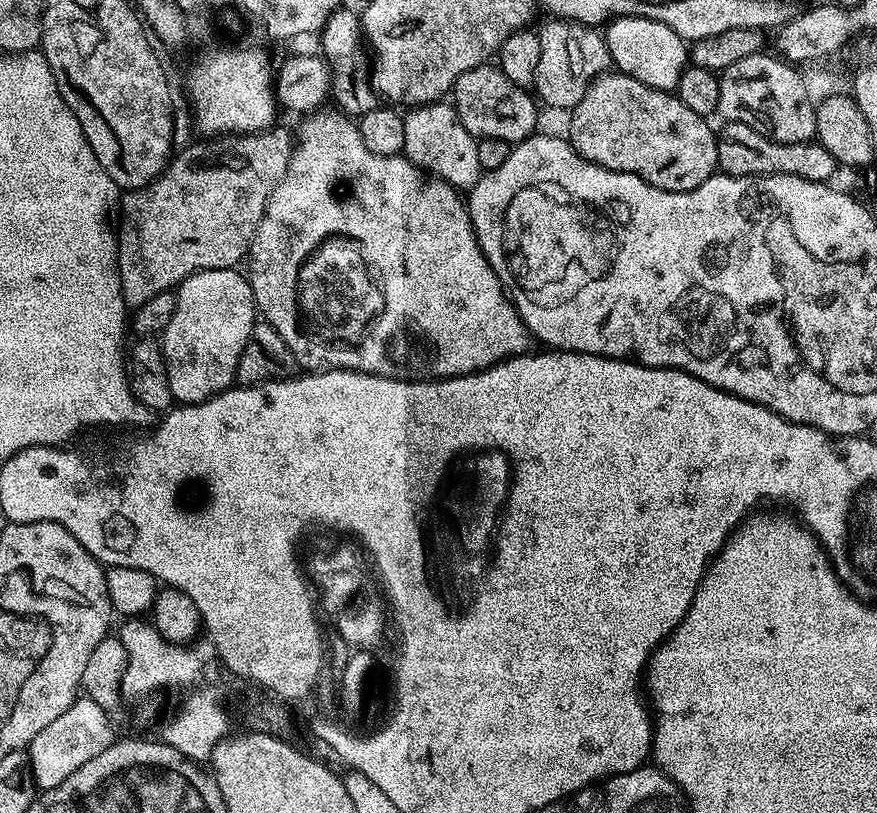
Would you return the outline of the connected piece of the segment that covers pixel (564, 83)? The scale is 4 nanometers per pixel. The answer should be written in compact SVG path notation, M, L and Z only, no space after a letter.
M548 18L545 21L538 28L540 53L534 92L541 105L549 104L552 108L571 110L580 101L589 84L601 72L609 71L612 55L608 53L608 43L595 27L559 18Z

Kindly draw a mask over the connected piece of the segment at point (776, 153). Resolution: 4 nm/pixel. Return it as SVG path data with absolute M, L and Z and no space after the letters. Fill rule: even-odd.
M729 123L724 127L724 136L717 143L717 167L727 176L796 176L808 181L827 183L838 164L831 154L819 143L779 143L770 140L745 124Z

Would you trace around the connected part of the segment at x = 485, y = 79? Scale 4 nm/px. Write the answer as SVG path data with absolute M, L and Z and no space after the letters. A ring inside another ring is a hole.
M481 66L471 68L457 78L450 89L450 103L456 109L462 126L475 138L498 138L509 146L515 146L537 131L538 104L528 95L525 89L514 86L514 82L510 82L510 78L506 78L499 67Z

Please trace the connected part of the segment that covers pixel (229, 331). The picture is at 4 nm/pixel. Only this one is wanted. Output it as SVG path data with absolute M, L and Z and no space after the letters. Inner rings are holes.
M235 267L226 269L206 269L201 272L194 272L186 277L175 289L176 305L174 306L174 314L170 318L170 322L165 326L162 333L162 351L164 354L164 365L166 366L166 374L170 382L170 390L172 391L173 401L180 404L200 404L203 400L209 400L212 396L217 396L220 392L227 392L233 387L236 379L236 367L238 366L238 358L242 354L242 350L246 346L246 342L252 333L252 325L257 323L258 309L256 307L256 299L252 297L252 287L248 285L248 277L243 271L237 270Z

